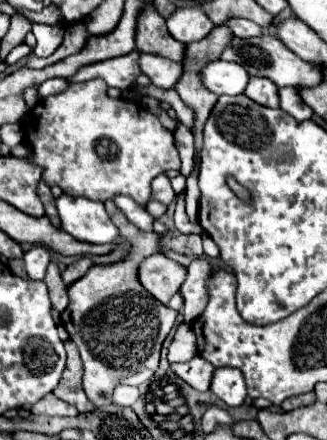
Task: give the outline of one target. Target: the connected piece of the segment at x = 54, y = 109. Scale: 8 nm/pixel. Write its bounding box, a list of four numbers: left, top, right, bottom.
[24,78,180,206]

